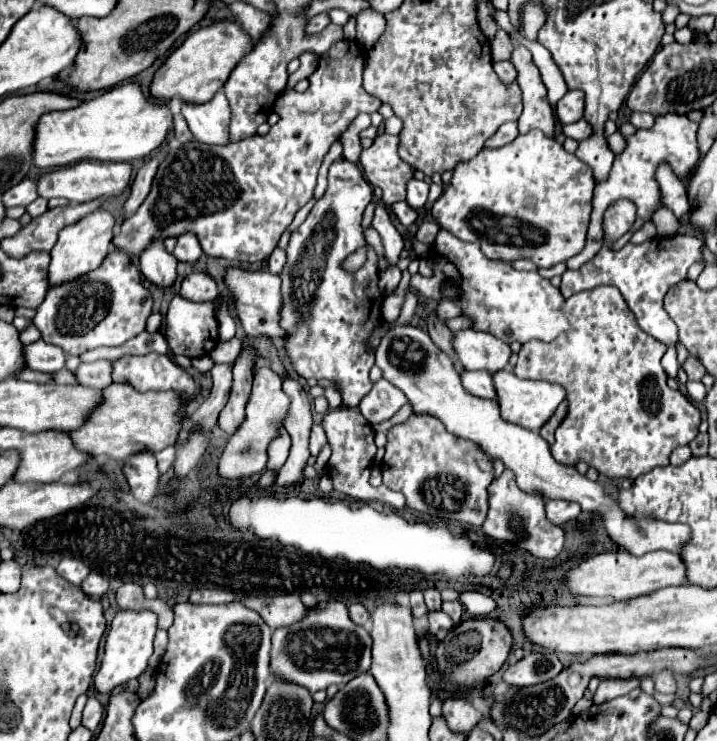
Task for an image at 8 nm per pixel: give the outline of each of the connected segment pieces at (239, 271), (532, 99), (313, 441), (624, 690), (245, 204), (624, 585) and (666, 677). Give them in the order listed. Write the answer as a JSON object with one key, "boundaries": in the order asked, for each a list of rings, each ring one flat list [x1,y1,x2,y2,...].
{"boundaries":[[[230,266,226,268,226,276,224,276,228,294,234,300,236,306,236,314,240,320,258,320,258,324,244,324,244,332,246,338,252,340,256,336,270,336,270,338,282,338,284,330,280,328,280,278,276,274,270,274,266,270,258,270,258,272,250,272,238,266]],[[514,36,510,40,512,40,510,62,518,72,516,84,520,86,522,104,524,104,524,110,518,118,518,130,520,134,526,134,530,130,542,130,546,136,554,136,552,106,546,100,546,88,540,80,538,68,532,62,532,54]],[[314,424,314,426,312,426,312,434,310,434,310,450,312,450,312,454,316,456,324,444,326,444,324,428,322,428,320,424]],[[602,678,600,686,594,694,594,704,602,704,602,702,610,702,612,698,618,696,626,696,628,692,632,692,634,688,640,688,640,680,638,678]],[[342,40,319,58,316,72,308,78,310,86,306,92,298,94,296,90,288,90,276,100,280,122,274,124,266,136,252,136,226,146,204,144,196,140,182,146,172,146,158,166,150,194,136,214,122,222,120,232,112,238,112,248,126,252,130,258,140,256,152,244,152,240,170,236,176,238,184,232,190,232,194,220,194,234,208,256,238,262,260,262,268,258,282,232,292,224,296,212,312,198,316,174,328,148,342,136,342,132,360,112,372,114,382,104,362,88,362,68,364,56,358,42]],[[656,550,644,556,634,556,630,552,606,552,596,554,566,574,566,586,578,596,596,596,596,598,614,598,630,600,644,594,652,594,666,586,680,586,686,582,686,564,678,554]],[[660,672,660,674,654,674,654,684,656,684,656,690,662,692,662,694,676,694,676,680,674,680,674,674,668,674,666,672]]]}

